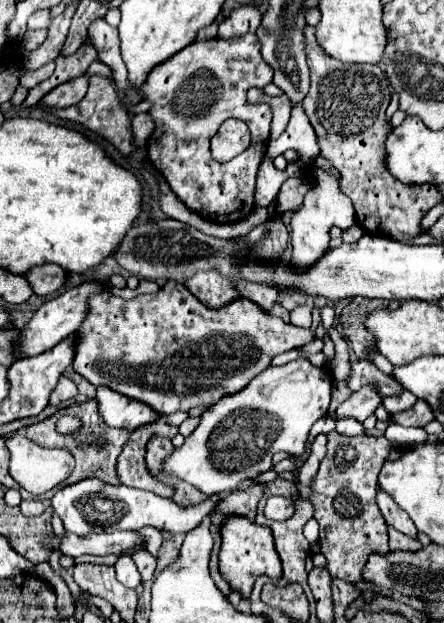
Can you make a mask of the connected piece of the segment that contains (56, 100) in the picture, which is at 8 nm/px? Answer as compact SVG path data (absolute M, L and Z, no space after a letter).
M84 74L56 86L50 94L44 96L44 102L52 108L66 108L80 102L86 96L86 90L88 90L88 76Z

